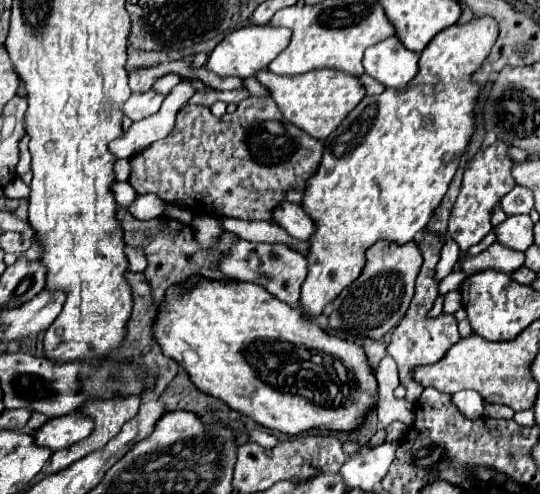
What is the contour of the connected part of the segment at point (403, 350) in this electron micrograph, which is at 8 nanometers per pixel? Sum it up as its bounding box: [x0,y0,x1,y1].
[388,231,460,403]

